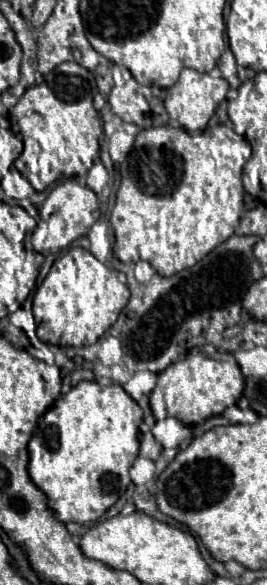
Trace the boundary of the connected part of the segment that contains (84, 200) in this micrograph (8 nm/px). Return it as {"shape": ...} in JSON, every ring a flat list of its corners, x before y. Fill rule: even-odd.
{"shape":[[76,180,60,182,39,209,39,218,36,228,32,233,34,250,43,255,56,254,68,248,76,238,84,236,90,226,100,218,98,198,88,186,80,186]]}

